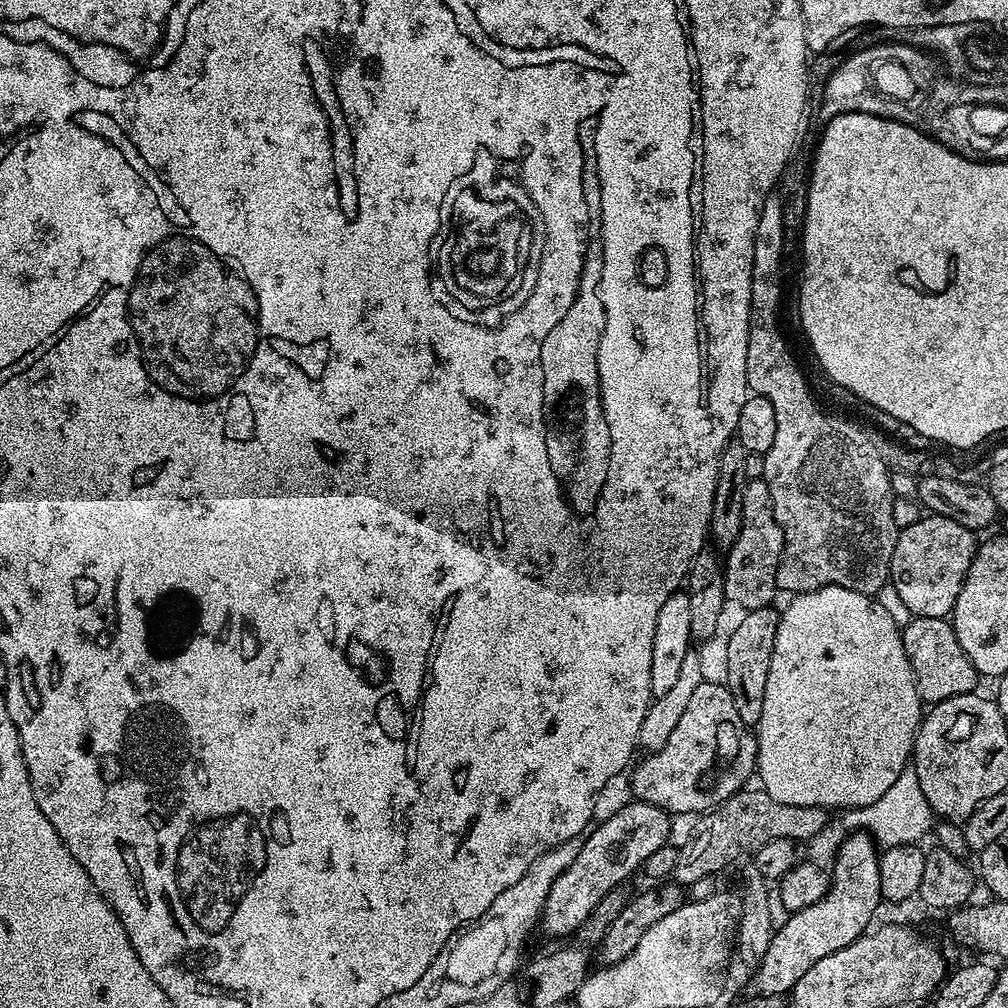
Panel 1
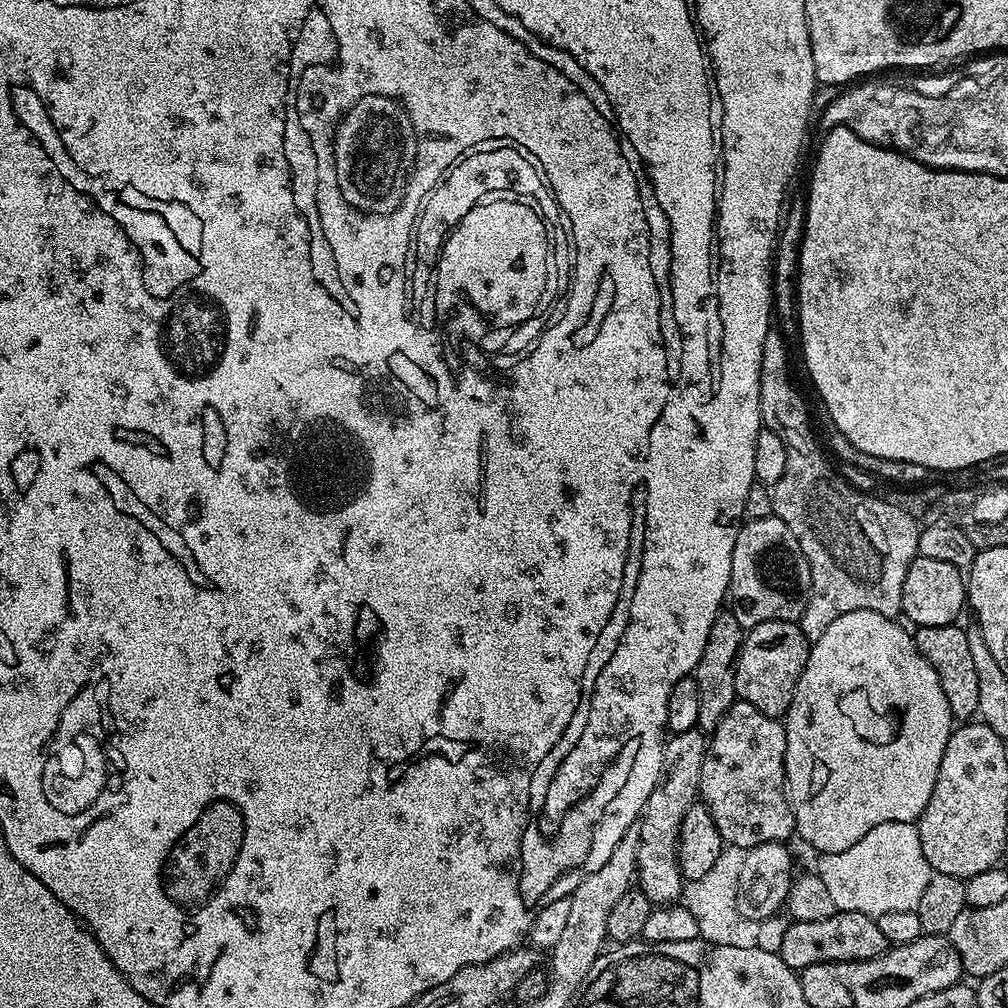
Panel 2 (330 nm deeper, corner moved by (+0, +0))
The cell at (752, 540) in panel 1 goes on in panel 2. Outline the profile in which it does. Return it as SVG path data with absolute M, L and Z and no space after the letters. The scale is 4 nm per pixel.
M775 514L741 523L734 542L728 591L730 610L745 630L762 622L796 622L806 610L806 602L812 595L808 563L786 522L779 520Z

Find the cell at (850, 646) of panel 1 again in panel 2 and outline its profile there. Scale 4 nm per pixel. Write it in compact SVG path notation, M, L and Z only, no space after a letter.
M854 610L850 614L834 618L834 622L826 626L822 638L811 641L804 673L802 678L798 678L794 698L782 717L786 734L784 755L786 795L796 819L798 836L801 836L810 847L817 848L817 853L850 850L850 846L854 846L858 838L870 834L870 830L874 830L874 826L882 826L882 822L911 824L919 821L921 814L926 810L926 802L930 802L930 794L938 778L938 766L942 766L942 754L946 750L946 742L954 731L954 717L950 710L950 702L946 702L946 694L942 694L942 682L938 682L938 674L934 674L934 666L930 666L930 662L922 658L913 633L903 623L900 623L901 625L896 623L900 622L874 610Z

